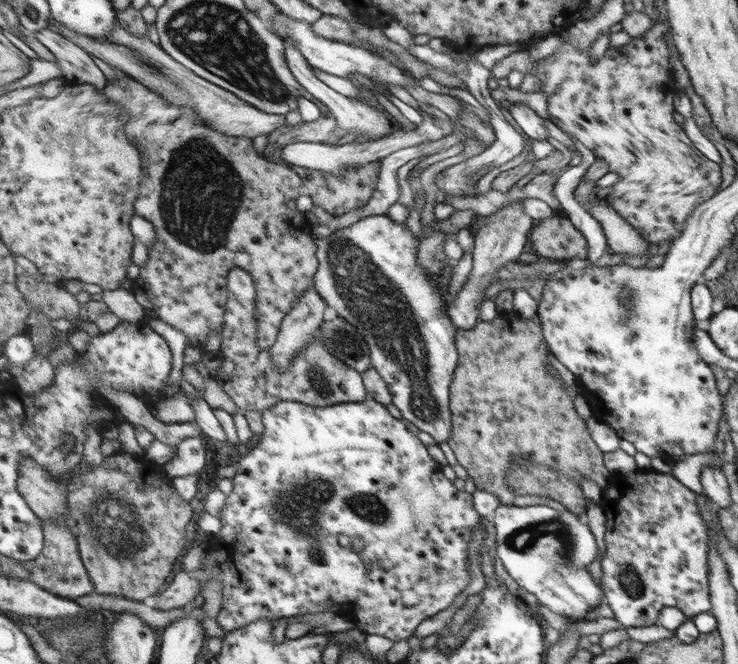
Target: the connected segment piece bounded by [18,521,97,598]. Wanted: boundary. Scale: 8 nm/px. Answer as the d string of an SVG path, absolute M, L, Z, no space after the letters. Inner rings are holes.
M44 521L44 530L47 534L47 548L36 560L19 562L20 579L26 578L60 597L77 598L95 593L97 591L95 583L82 558L78 536L72 526L60 524L60 522Z

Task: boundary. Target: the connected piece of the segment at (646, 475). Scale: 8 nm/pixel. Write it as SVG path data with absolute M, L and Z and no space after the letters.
M635 469L628 474L610 474L601 503L606 516L606 552L601 560L603 586L615 619L625 627L642 628L656 624L658 615L668 606L678 608L688 618L709 613L712 609L710 534L699 509L698 494L672 474Z

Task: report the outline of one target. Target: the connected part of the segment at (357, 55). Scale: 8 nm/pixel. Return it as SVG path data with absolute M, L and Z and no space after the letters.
M282 10L276 13L274 20L269 21L269 25L273 25L278 30L278 34L282 34L283 38L292 40L294 46L298 46L302 50L302 54L308 58L310 64L315 68L320 68L341 77L346 77L352 72L360 72L368 78L376 77L384 85L398 85L403 88L418 82L416 78L408 76L403 70L394 66L389 61L389 58L384 59L376 56L376 53L364 48L364 46L360 46L358 43L349 44L322 37L314 31L312 23L294 19L294 17L282 12Z

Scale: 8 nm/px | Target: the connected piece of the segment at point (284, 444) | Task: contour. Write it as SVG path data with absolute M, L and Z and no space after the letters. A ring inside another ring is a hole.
M368 396L367 400L364 402L346 402L346 403L338 403L334 406L327 406L327 407L319 407L319 406L312 406L303 402L292 402L292 401L282 401L279 402L274 408L268 409L263 414L263 422L264 422L264 433L262 434L263 437L259 442L258 446L243 457L238 463L238 472L235 478L233 479L234 490L229 494L225 506L222 509L222 524L223 528L221 529L220 533L214 536L214 540L218 540L218 542L214 542L212 546L209 548L210 553L206 557L205 566L202 570L198 571L198 576L200 576L199 580L201 581L201 586L206 588L208 584L212 581L217 581L222 583L223 585L223 600L224 604L221 609L220 614L217 616L217 621L223 627L223 630L226 632L234 631L244 626L260 620L267 620L270 618L271 620L274 619L283 619L283 618L290 618L290 617L298 617L299 615L310 615L314 613L326 613L330 611L334 611L335 608L340 608L340 612L342 610L351 610L352 616L356 614L360 614L362 618L364 618L364 622L362 622L362 626L360 630L367 635L376 634L379 636L384 636L389 640L392 640L394 643L400 642L402 640L409 640L417 629L417 626L423 620L428 620L434 615L438 614L439 612L447 609L454 601L454 599L464 592L466 588L468 588L468 584L470 584L470 580L472 578L471 564L470 564L470 553L468 553L468 548L470 548L470 542L472 542L472 534L476 532L476 530L484 529L484 534L488 534L486 531L486 527L482 523L482 518L484 517L475 509L474 505L474 498L473 495L468 494L466 491L459 490L450 480L446 480L444 478L444 474L440 472L440 466L428 456L428 452L426 452L426 448L424 448L424 444L418 440L418 429L415 423L410 422L409 420L398 420L398 418L394 418L382 404L378 404L375 399L372 399ZM340 534L344 534L344 536L350 536L350 538L360 538L360 540L364 541L364 549L356 550L352 545L350 546L342 546L338 541L338 536Z

